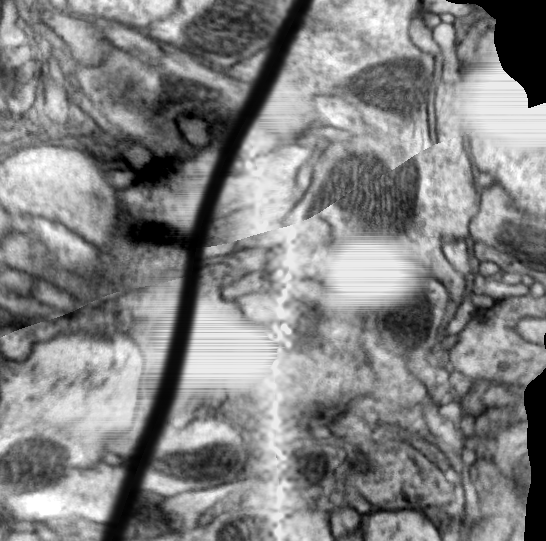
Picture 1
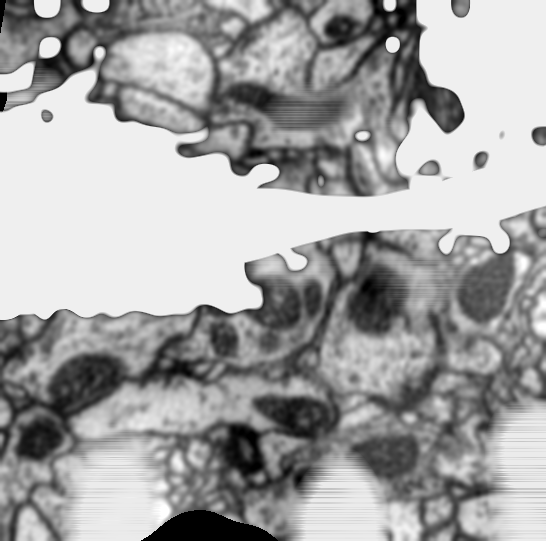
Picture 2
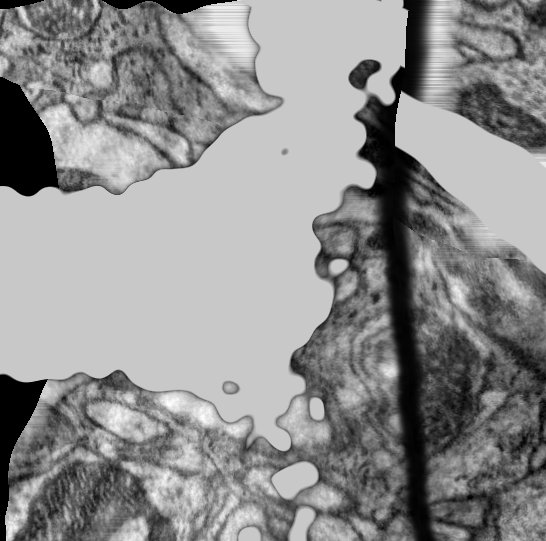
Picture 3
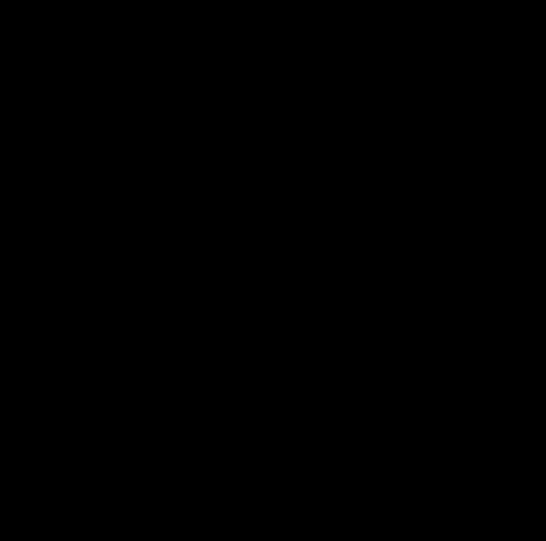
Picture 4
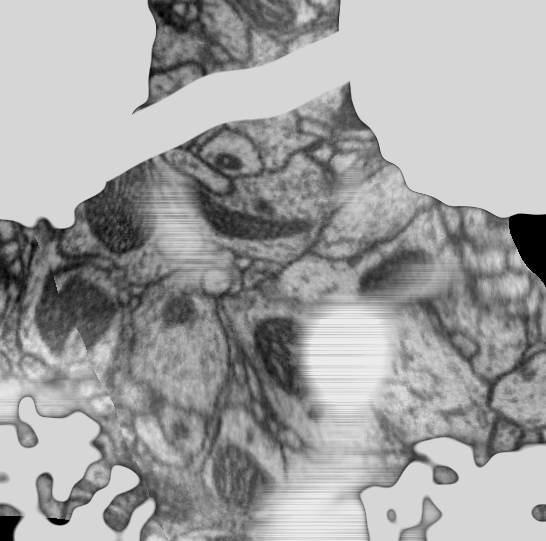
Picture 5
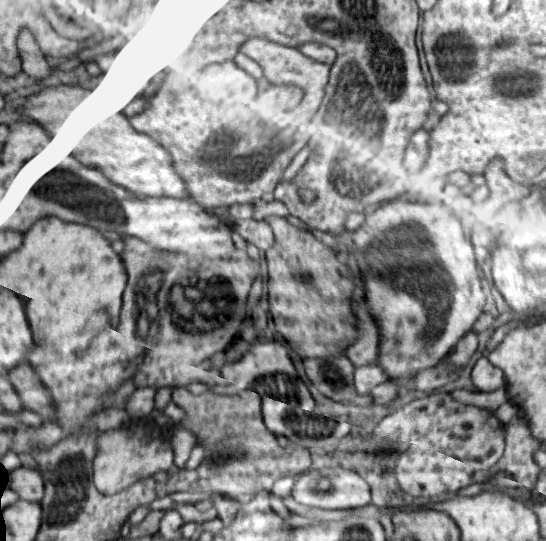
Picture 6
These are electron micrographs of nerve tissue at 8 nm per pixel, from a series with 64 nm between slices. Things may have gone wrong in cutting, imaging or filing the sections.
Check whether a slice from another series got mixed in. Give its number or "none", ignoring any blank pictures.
3

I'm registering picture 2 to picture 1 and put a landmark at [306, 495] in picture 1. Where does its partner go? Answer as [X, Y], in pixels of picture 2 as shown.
[397, 480]

